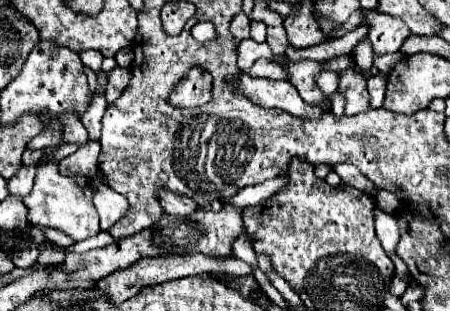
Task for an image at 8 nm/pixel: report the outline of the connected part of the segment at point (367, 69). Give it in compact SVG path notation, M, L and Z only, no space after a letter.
M357 43L357 47L355 47L353 55L355 55L355 63L357 63L357 67L361 69L363 77L365 77L365 79L369 79L369 77L371 77L371 67L373 67L371 45L369 45L369 43Z

